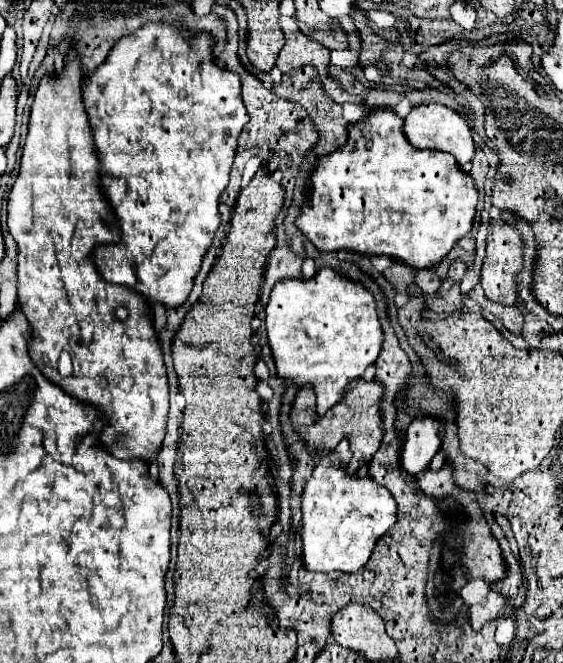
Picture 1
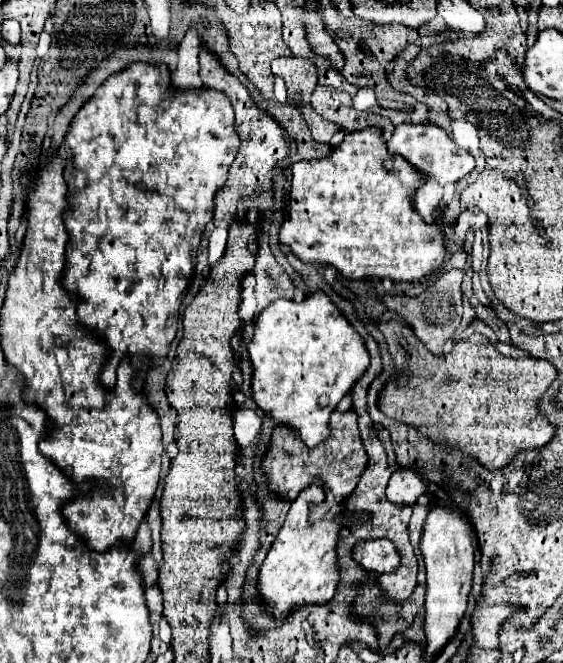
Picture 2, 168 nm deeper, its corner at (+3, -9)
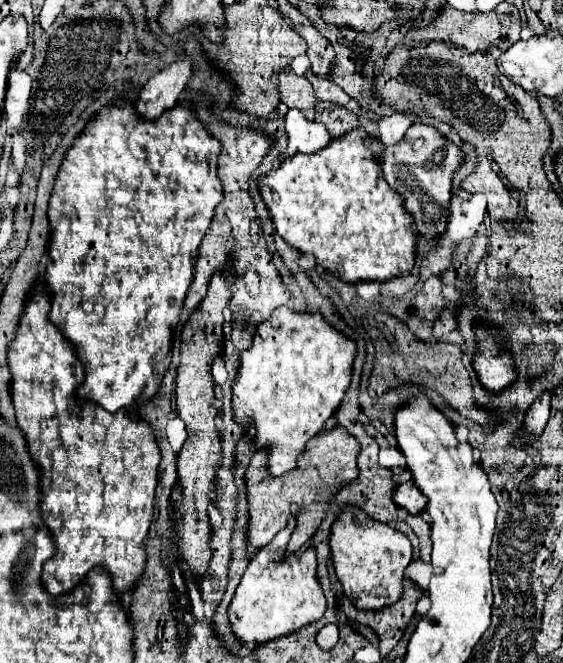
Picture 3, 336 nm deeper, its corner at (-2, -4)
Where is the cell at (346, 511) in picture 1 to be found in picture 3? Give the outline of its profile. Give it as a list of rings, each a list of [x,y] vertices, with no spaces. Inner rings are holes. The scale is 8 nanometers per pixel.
[[[299,507],[293,509],[291,521],[285,529],[281,529],[271,543],[267,543],[245,569],[241,583],[235,591],[235,597],[229,605],[229,619],[233,625],[233,633],[243,643],[267,643],[275,637],[295,633],[295,629],[315,623],[327,611],[327,599],[321,591],[321,583],[317,577],[317,551],[307,547],[301,553],[287,555],[287,543],[295,529],[295,515]]]

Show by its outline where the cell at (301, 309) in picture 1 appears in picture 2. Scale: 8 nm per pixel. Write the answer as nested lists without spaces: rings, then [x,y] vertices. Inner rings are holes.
[[[322,290],[306,296],[300,304],[292,300],[272,302],[254,324],[254,336],[248,344],[248,356],[252,364],[252,400],[274,420],[274,424],[298,430],[300,440],[308,448],[314,448],[328,438],[328,418],[332,410],[352,390],[356,380],[370,364],[364,340],[346,322],[346,318],[338,312],[338,308]]]

